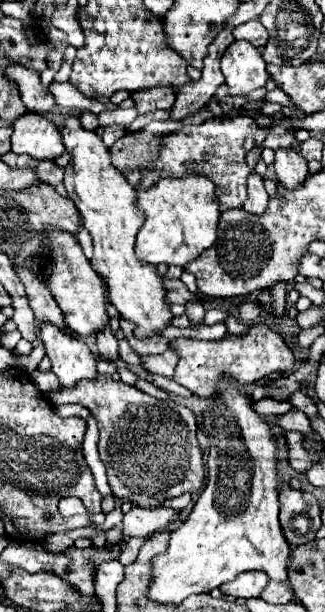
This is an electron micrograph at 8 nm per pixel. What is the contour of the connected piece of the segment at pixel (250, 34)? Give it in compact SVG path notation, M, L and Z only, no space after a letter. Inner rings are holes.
M251 20L251 22L235 26L233 28L233 36L235 36L235 40L247 40L247 42L251 42L257 48L265 46L265 42L269 38L267 28L259 20Z

